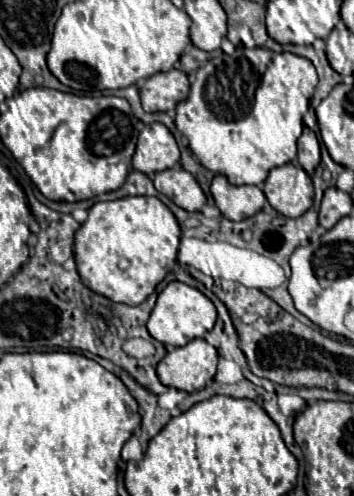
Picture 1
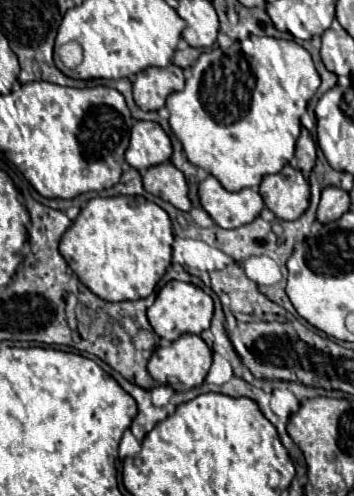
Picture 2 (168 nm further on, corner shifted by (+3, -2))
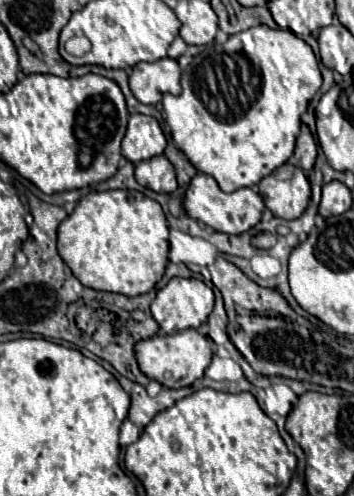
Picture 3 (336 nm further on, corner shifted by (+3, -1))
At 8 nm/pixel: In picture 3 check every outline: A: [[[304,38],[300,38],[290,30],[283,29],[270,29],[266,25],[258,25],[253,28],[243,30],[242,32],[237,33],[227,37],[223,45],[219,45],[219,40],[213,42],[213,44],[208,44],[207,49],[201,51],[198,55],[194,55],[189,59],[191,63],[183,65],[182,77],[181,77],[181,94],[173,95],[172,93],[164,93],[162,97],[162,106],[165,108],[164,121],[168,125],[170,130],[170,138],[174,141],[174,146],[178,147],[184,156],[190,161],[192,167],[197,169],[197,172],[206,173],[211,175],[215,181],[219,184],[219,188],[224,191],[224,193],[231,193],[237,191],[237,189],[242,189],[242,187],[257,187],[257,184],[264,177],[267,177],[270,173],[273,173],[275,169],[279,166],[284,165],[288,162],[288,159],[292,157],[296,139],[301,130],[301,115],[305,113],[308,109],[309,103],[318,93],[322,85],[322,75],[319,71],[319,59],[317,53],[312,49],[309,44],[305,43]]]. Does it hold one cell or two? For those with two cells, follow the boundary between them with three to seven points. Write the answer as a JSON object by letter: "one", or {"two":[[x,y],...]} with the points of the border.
{"A":"one"}

